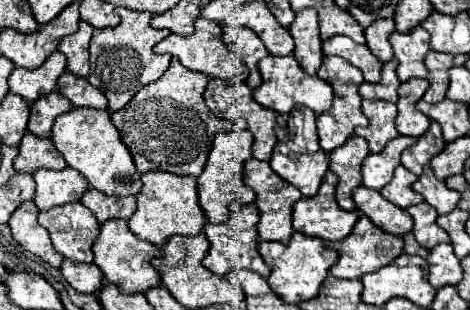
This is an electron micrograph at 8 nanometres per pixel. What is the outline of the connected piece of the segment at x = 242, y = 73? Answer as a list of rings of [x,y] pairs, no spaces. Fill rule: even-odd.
[[[204,17],[196,19],[196,31],[190,37],[182,37],[182,35],[168,35],[166,39],[162,39],[156,47],[156,53],[168,53],[174,55],[182,61],[184,67],[190,67],[192,71],[200,71],[204,75],[208,75],[208,79],[222,79],[226,82],[236,83],[236,80],[247,80],[249,69],[238,59],[238,55],[234,55],[234,51],[228,49],[228,45],[222,41],[222,27],[214,21],[208,21]],[[218,77],[218,78],[209,78]]]

